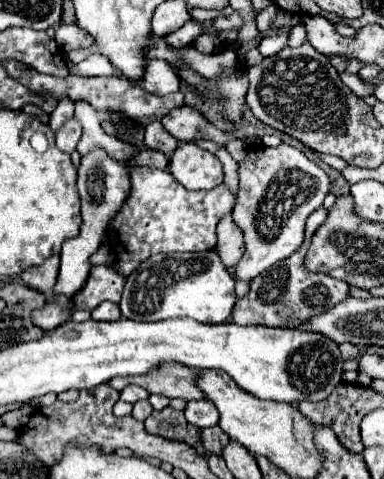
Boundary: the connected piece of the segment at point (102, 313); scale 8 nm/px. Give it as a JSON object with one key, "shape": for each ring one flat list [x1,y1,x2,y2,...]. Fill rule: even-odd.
{"shape":[[100,303,94,311,92,311,92,319,96,321,116,321,120,319,120,307,116,303]]}

